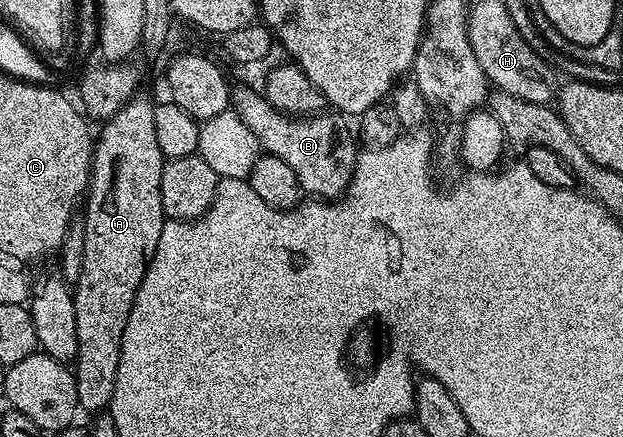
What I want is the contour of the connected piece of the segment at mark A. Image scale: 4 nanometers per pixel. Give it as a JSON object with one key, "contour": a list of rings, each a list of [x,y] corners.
{"contour":[[[132,96],[113,117],[100,126],[101,137],[99,133],[93,146],[93,167],[89,175],[87,200],[83,205],[83,271],[79,274],[79,283],[71,289],[75,303],[75,335],[79,339],[73,378],[78,406],[84,412],[86,409],[89,415],[108,410],[111,403],[111,395],[115,391],[115,375],[119,375],[123,327],[127,327],[127,315],[131,315],[145,267],[157,249],[159,235],[167,220],[163,211],[163,199],[159,195],[159,179],[163,175],[166,158],[161,156],[159,143],[155,140],[154,102],[141,96]]]}

